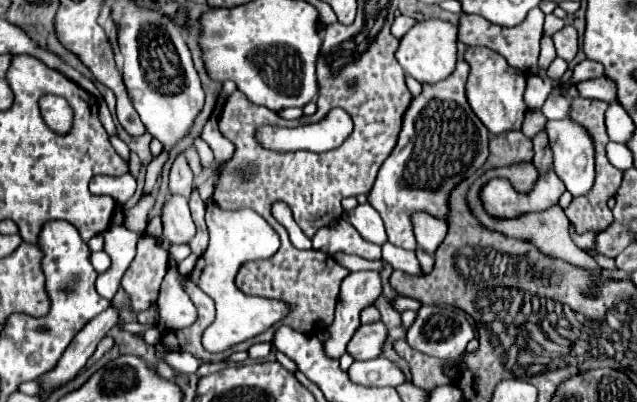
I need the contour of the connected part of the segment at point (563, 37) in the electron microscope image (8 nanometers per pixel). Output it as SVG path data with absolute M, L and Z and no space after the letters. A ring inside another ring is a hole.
M566 24L560 32L556 32L552 36L554 46L556 46L556 54L560 58L564 58L566 62L572 62L576 52L578 52L578 34L576 28L572 24Z

